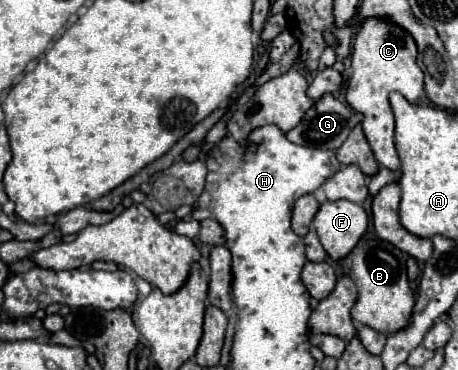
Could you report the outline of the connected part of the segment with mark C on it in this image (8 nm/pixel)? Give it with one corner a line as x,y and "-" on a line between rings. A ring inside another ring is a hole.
368,18
354,38
352,76
348,80
346,100
356,112
364,114
362,128
370,142
374,158
388,170
400,170
400,160
394,148
394,118
388,96
390,92
398,90
410,104
416,104
420,100
420,94
424,92
424,72
416,64
416,56
418,50
414,38
404,28
394,26
386,20

